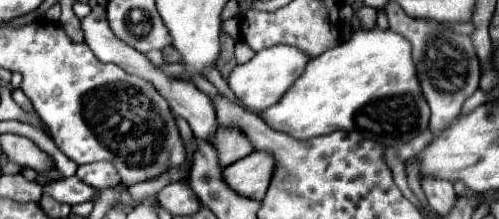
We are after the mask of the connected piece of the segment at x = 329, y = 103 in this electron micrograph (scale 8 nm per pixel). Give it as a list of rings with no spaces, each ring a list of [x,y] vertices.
[[[378,25],[372,29],[356,29],[350,41],[340,43],[334,49],[314,57],[302,77],[288,89],[288,93],[272,107],[264,111],[264,121],[278,131],[292,135],[294,139],[312,139],[318,135],[328,135],[332,131],[358,131],[372,141],[378,141],[386,147],[400,147],[414,139],[418,133],[428,129],[430,107],[422,97],[418,75],[414,69],[410,41],[402,35],[386,29],[382,31]]]

